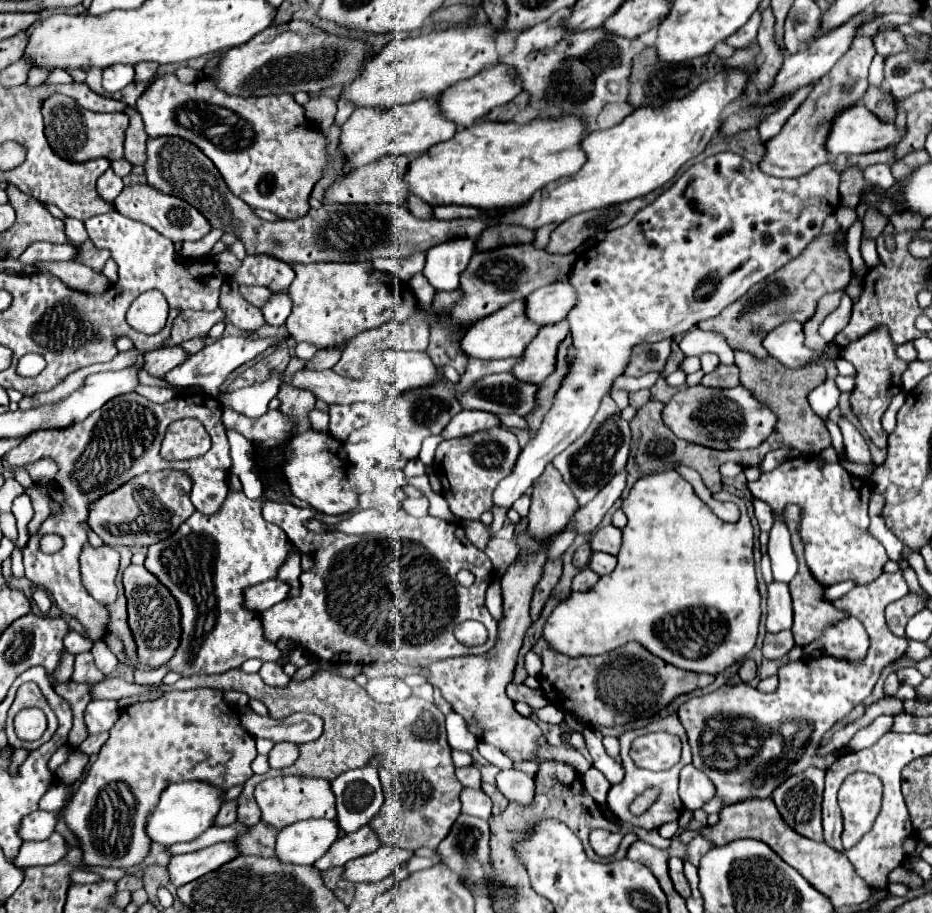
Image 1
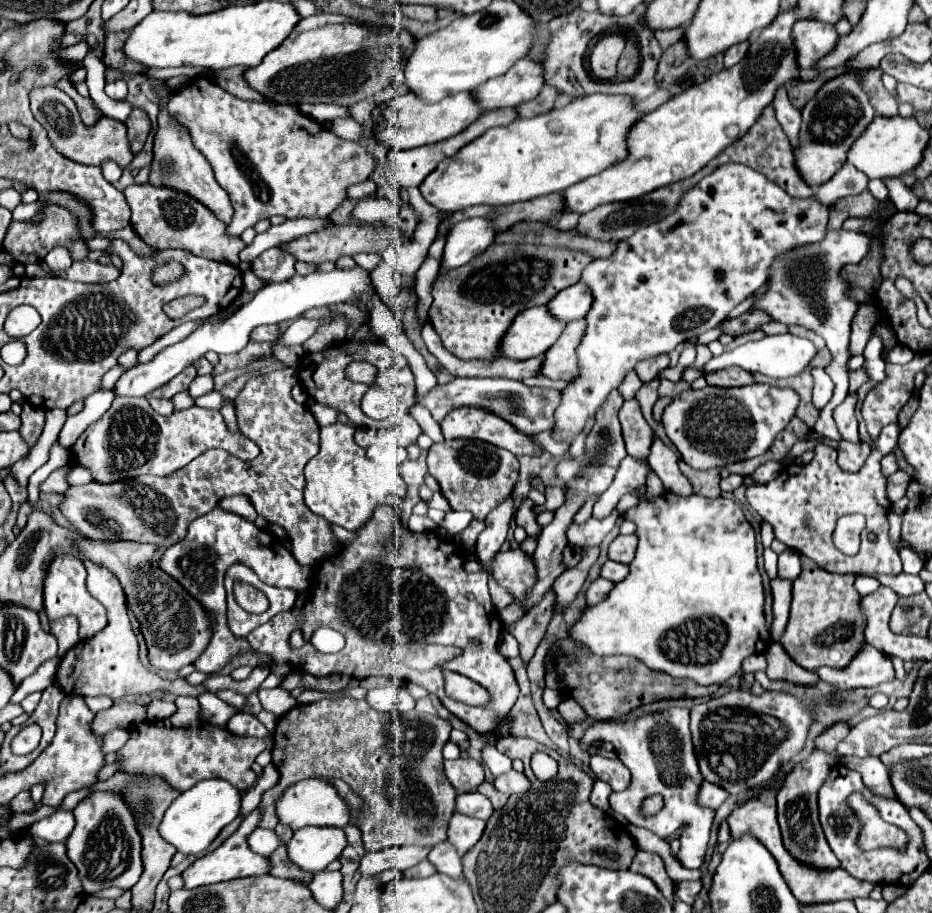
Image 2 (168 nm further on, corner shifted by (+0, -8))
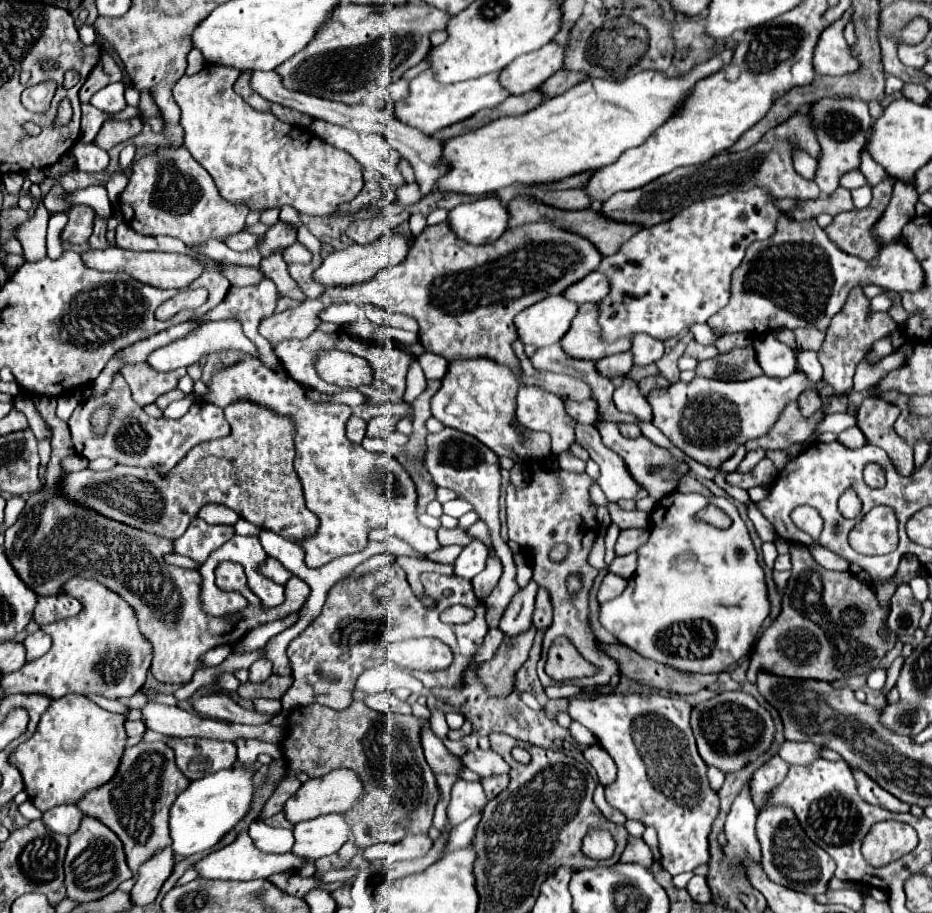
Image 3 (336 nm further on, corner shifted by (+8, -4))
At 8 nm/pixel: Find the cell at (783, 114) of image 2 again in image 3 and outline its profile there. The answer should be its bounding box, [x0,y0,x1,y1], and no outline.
[793,148,817,178]

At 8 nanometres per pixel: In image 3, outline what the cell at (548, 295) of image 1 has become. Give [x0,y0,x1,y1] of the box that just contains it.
[563,272,607,304]

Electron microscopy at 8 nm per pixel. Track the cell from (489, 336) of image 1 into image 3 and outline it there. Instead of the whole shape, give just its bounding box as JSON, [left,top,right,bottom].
[515,296,577,348]

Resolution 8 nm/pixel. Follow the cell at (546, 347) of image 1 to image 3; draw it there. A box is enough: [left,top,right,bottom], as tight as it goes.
[559,304,631,360]

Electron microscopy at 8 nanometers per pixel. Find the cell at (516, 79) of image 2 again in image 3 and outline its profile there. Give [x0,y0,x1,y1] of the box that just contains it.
[499,42,563,94]

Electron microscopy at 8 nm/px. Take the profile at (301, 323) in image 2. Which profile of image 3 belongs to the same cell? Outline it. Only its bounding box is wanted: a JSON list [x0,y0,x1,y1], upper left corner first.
[319,304,357,326]

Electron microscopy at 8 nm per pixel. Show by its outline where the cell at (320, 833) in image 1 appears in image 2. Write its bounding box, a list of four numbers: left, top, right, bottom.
[287,826,347,874]

